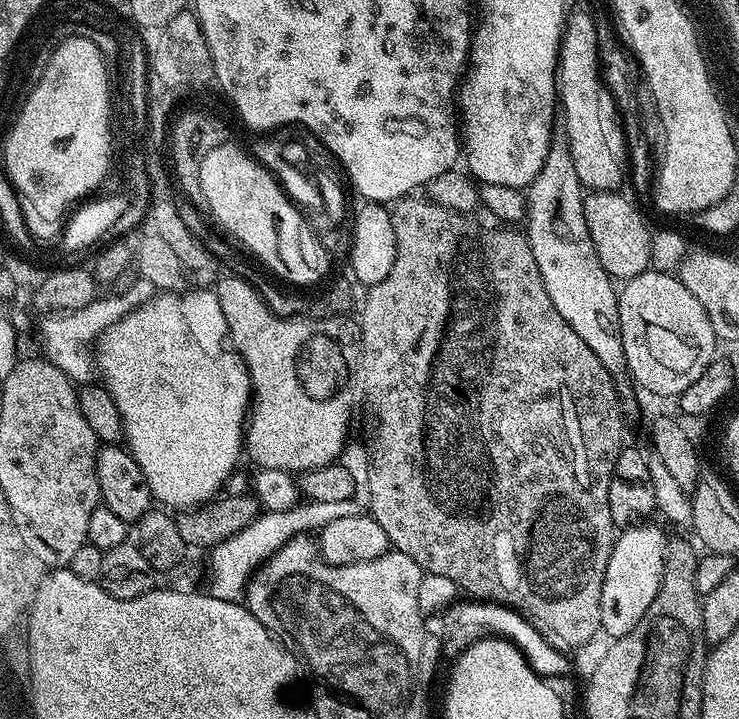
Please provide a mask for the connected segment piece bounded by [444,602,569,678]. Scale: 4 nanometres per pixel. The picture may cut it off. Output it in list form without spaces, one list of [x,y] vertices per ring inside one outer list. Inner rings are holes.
[[[495,602],[460,603],[453,603],[446,612],[446,617],[448,616],[448,637],[445,638],[444,644],[448,647],[449,657],[455,658],[461,652],[466,651],[473,639],[472,628],[481,628],[484,631],[481,633],[495,634],[497,637],[515,644],[539,676],[553,678],[552,676],[567,674],[569,657],[554,646],[550,646],[550,642],[546,642],[546,638],[542,638],[542,634],[538,634],[538,630],[534,630],[534,626],[530,626],[530,622],[526,622],[519,612],[513,612],[511,608],[505,608],[504,605]]]

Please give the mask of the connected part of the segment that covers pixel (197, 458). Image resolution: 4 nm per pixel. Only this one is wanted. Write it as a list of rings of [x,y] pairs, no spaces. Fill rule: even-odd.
[[[196,288],[193,292],[182,291],[161,291],[159,294],[154,294],[144,304],[140,304],[121,320],[114,322],[114,326],[106,329],[96,341],[94,349],[95,367],[98,369],[99,375],[100,372],[104,375],[102,383],[114,398],[114,406],[118,406],[118,414],[122,414],[126,447],[131,452],[134,462],[138,462],[138,466],[142,466],[142,474],[146,474],[146,482],[152,491],[153,501],[172,510],[191,508],[213,499],[223,489],[228,477],[237,471],[239,464],[236,463],[240,460],[240,452],[242,456],[246,448],[244,433],[246,421],[250,416],[250,405],[254,399],[252,379],[248,373],[248,367],[244,365],[244,359],[240,357],[239,352],[230,346],[228,323],[226,322],[226,314],[220,305],[219,295],[213,289],[211,292],[208,288]]]

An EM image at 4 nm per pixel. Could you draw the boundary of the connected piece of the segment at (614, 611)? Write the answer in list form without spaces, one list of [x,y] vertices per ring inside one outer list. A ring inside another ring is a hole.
[[[641,522],[628,526],[616,537],[610,562],[606,566],[606,578],[602,582],[602,618],[600,626],[608,638],[625,636],[642,622],[642,614],[650,610],[654,594],[664,573],[664,555],[668,553],[669,537],[653,522]]]

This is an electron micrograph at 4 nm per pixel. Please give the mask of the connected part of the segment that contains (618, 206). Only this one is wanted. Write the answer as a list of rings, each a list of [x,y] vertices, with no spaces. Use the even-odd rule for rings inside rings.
[[[589,191],[584,198],[584,213],[590,230],[590,238],[594,242],[594,250],[608,271],[609,276],[617,281],[625,282],[649,271],[650,246],[653,229],[648,228],[644,216],[619,191]]]

